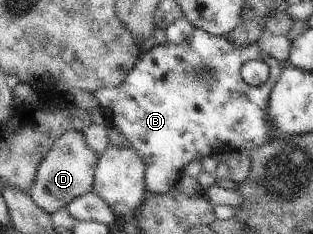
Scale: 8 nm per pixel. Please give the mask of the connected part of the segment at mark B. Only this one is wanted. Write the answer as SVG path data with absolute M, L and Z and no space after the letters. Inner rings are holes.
M196 28L182 43L166 42L141 55L125 81L117 87L104 87L93 92L109 125L117 128L135 148L149 170L148 196L167 193L177 185L190 161L200 161L208 155L219 155L235 150L254 150L270 141L272 126L268 123L270 93L281 77L287 62L279 61L268 53L261 53L257 41L246 46L234 44L228 34L214 36ZM257 59L270 67L267 81L260 86L247 84L241 76L241 67Z

